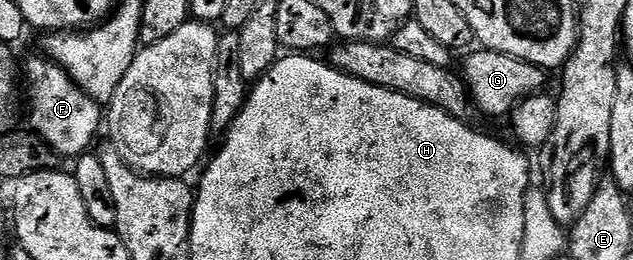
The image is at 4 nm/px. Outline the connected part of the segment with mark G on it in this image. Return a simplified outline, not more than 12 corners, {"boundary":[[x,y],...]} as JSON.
{"boundary":[[492,48],[466,53],[461,79],[487,116],[510,117],[548,73]]}

